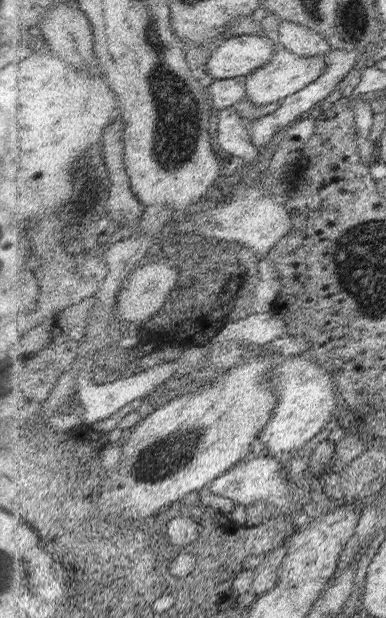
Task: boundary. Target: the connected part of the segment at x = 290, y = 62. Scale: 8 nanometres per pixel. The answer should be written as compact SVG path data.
M284 46L276 51L276 57L267 66L263 65L248 76L247 98L257 105L263 106L282 101L301 92L313 84L327 68L326 55L299 56Z

